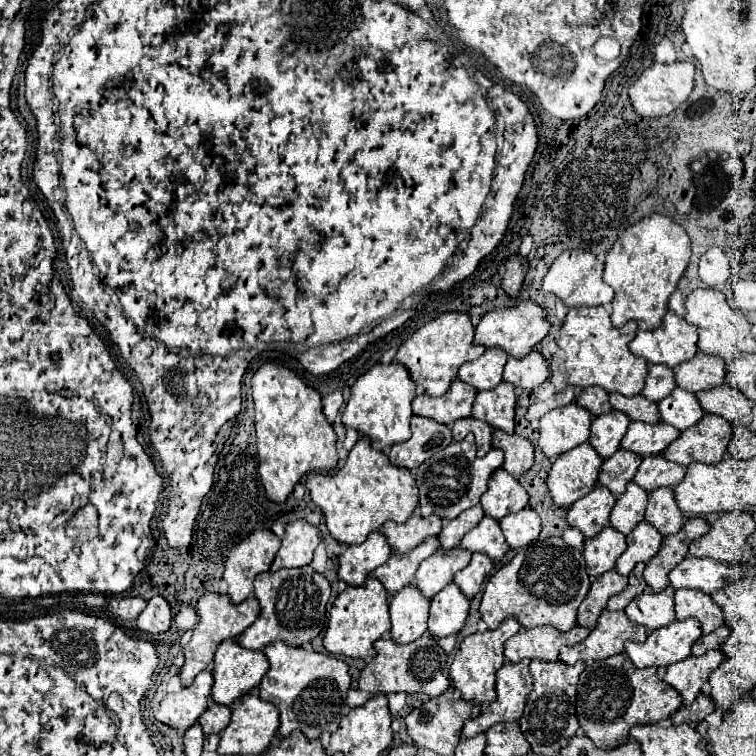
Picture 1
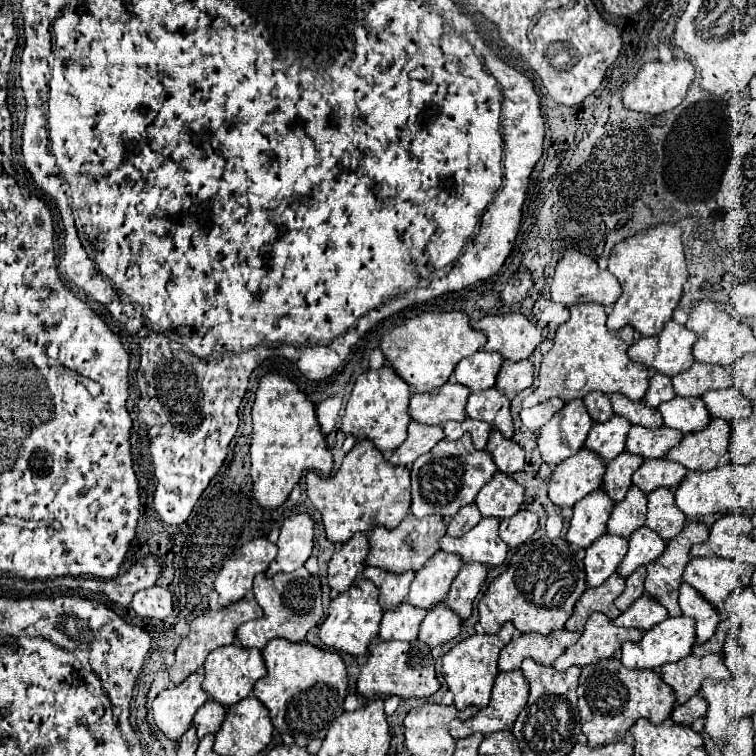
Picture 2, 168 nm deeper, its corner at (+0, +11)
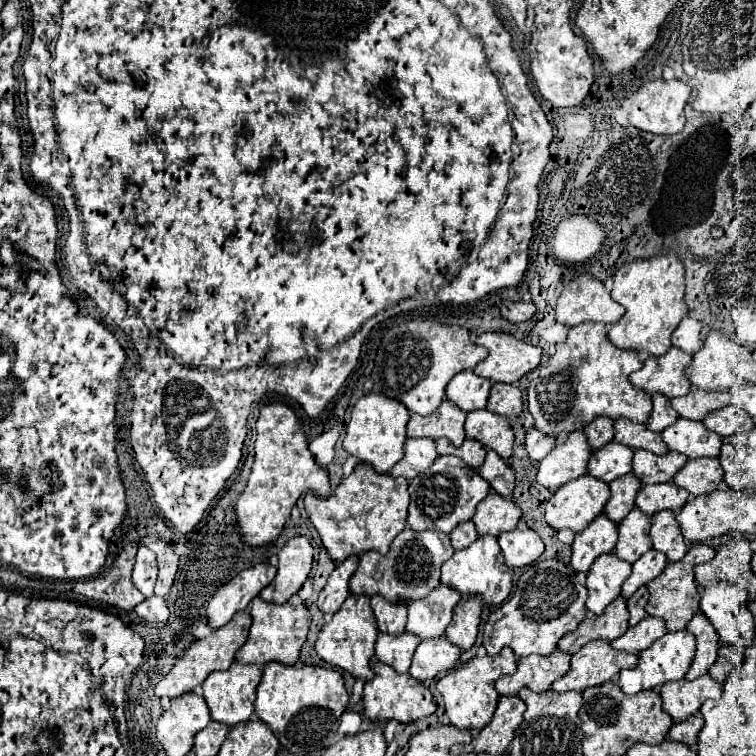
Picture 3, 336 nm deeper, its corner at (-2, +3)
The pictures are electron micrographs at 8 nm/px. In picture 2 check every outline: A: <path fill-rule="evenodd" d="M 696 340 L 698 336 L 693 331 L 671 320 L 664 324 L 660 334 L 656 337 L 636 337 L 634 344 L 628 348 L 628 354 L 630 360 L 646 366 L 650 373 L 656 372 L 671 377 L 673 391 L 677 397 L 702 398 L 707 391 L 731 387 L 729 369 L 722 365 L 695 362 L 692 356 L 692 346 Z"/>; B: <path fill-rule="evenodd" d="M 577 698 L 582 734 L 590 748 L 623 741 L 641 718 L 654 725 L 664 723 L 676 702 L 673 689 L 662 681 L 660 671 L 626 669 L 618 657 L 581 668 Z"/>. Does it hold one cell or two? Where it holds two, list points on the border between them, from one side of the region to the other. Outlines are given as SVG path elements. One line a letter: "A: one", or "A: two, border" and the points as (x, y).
A: two, border (695, 362), (686, 370), (671, 378)
B: one

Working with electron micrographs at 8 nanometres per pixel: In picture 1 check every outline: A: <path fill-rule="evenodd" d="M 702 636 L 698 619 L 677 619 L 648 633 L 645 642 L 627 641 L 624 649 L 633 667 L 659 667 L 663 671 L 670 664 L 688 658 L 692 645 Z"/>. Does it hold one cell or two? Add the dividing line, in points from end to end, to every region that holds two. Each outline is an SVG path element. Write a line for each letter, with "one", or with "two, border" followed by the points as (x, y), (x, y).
A: one

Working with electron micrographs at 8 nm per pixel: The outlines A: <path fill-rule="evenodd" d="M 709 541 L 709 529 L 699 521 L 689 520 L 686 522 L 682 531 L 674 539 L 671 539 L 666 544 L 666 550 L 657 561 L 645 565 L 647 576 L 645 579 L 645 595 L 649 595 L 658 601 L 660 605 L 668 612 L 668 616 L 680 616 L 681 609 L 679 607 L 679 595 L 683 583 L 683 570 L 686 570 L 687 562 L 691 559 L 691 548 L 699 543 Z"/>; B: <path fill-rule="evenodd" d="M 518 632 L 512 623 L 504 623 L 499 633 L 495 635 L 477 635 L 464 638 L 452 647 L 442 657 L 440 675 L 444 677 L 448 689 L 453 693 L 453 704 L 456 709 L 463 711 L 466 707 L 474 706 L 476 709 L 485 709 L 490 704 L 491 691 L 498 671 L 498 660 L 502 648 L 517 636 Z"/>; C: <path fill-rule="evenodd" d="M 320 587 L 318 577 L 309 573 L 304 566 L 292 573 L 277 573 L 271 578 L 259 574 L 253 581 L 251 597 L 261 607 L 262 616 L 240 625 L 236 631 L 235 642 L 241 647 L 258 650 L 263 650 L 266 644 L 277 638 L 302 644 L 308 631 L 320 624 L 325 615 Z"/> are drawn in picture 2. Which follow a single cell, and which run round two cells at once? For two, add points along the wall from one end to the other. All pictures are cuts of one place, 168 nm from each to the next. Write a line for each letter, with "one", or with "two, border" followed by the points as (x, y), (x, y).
A: one
B: one
C: one

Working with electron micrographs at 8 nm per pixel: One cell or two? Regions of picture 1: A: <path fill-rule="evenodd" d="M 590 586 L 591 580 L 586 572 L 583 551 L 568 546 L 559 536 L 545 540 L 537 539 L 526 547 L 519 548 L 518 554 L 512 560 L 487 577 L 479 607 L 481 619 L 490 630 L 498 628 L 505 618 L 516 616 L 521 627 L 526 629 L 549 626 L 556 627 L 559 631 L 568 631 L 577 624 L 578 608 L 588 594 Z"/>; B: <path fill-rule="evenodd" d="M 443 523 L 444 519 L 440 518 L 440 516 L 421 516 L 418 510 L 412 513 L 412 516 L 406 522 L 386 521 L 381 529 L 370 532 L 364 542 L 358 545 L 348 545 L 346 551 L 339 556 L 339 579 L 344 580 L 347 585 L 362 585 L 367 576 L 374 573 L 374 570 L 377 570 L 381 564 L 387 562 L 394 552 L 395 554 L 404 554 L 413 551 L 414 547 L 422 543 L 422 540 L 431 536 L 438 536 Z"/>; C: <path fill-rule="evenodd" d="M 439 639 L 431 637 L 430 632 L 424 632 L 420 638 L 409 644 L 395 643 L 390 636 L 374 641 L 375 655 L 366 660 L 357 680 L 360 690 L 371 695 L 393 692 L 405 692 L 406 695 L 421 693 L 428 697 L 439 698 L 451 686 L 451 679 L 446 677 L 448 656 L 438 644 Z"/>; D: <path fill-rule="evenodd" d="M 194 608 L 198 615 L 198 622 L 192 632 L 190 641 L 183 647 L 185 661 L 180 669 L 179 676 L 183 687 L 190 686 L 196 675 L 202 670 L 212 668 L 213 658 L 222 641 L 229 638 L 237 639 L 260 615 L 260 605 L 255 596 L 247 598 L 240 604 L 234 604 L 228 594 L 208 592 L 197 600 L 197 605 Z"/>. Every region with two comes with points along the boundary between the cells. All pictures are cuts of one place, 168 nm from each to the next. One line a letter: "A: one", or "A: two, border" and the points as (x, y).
A: one
B: two, border (381, 529), (380, 531), (394, 551)
C: one
D: one

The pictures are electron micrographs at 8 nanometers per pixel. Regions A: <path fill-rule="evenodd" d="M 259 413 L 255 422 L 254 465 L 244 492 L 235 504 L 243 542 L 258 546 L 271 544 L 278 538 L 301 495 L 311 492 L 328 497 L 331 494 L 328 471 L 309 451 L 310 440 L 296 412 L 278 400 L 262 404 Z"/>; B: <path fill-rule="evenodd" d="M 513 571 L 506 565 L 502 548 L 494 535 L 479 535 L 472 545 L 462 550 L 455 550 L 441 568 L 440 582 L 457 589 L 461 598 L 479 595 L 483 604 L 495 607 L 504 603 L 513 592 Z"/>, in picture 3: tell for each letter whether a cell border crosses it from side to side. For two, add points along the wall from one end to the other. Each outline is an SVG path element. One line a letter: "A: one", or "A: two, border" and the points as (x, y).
A: one
B: one

